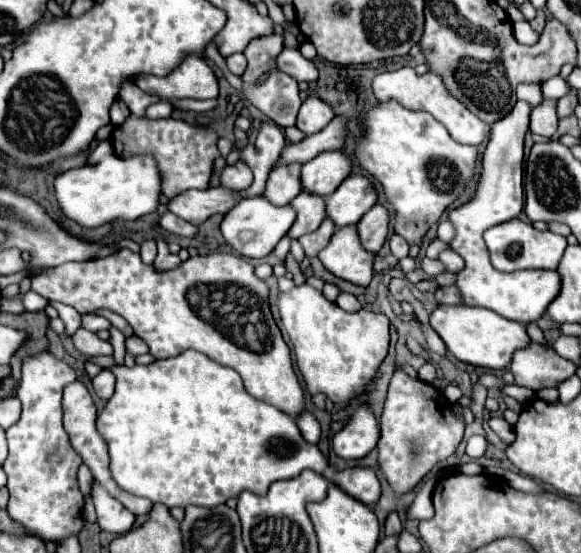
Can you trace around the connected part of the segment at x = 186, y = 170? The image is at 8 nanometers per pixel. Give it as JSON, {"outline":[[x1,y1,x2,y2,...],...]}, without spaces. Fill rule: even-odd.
{"outline":[[129,115,121,125,115,127,111,135,113,149,119,157,131,155,153,155,157,159,159,171,163,175,163,195,173,199,189,189,207,189,213,175,213,161,219,157,217,149,219,135,211,127,191,125,183,119,147,119]]}

